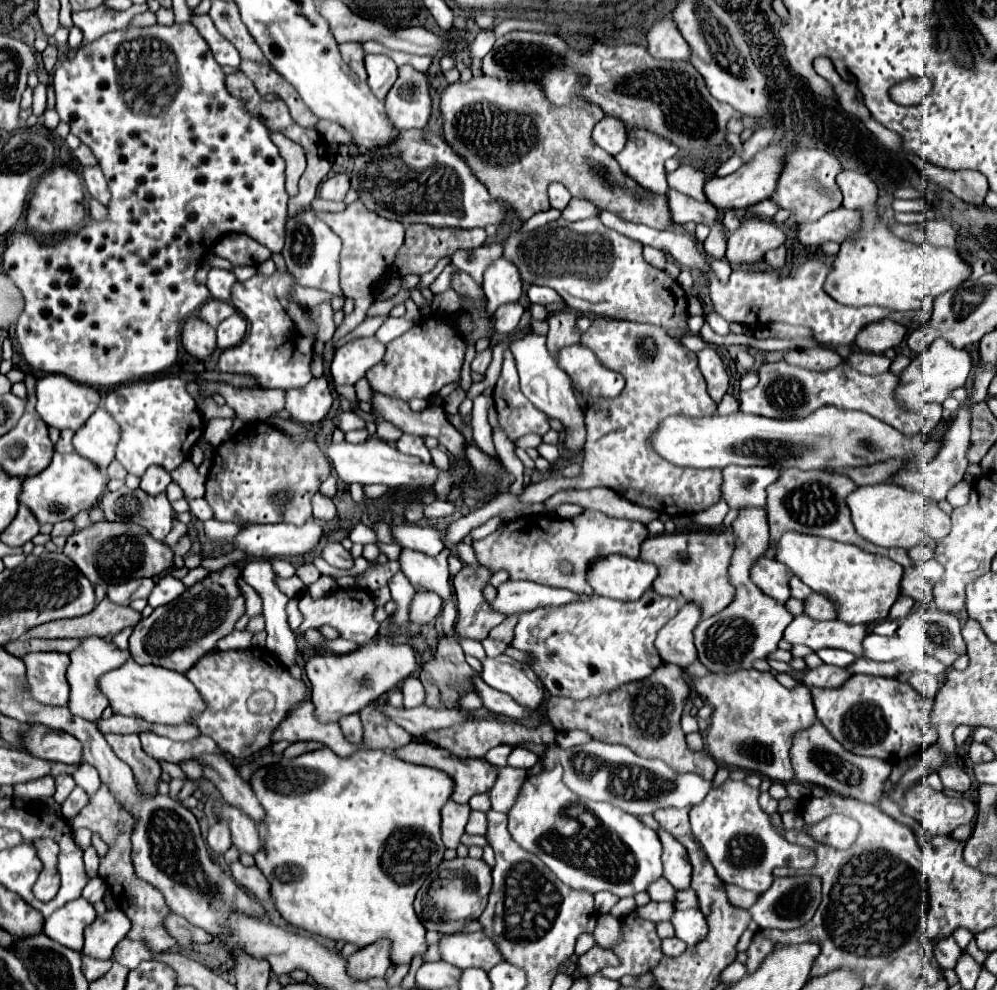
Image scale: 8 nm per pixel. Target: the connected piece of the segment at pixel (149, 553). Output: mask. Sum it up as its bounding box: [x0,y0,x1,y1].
[63,523,173,585]

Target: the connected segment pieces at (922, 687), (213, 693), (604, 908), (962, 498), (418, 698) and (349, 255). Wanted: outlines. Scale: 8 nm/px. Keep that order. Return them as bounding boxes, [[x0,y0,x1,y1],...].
[[909,671,939,699],[187,647,307,757],[595,893,619,913],[947,483,971,507],[403,677,425,707],[323,201,405,341]]

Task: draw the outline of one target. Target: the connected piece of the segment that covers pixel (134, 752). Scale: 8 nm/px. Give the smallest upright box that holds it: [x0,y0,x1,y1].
[105,733,161,795]

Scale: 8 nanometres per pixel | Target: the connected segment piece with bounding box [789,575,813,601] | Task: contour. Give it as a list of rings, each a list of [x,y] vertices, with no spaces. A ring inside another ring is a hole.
[[[795,575],[791,577],[791,581],[789,581],[789,585],[791,585],[791,597],[795,597],[795,599],[801,599],[801,601],[805,601],[809,595],[813,595],[813,591],[805,585],[805,583],[801,583]]]

